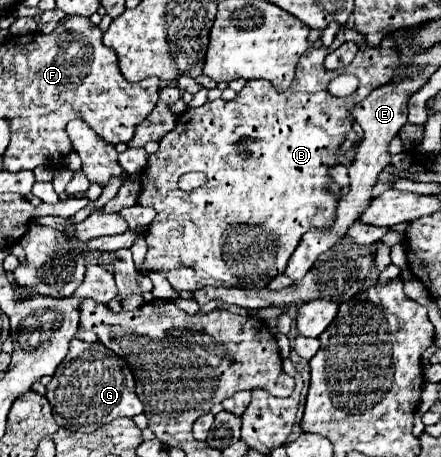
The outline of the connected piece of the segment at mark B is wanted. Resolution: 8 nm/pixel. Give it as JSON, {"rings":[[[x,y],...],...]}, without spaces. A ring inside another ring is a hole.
{"rings":[[[342,27],[328,49],[308,49],[300,57],[294,83],[288,91],[276,91],[268,80],[248,81],[234,101],[216,99],[182,113],[178,125],[160,141],[160,151],[148,157],[148,167],[142,173],[146,175],[142,205],[158,211],[156,219],[148,225],[148,269],[162,273],[176,291],[196,291],[206,285],[264,289],[276,275],[284,273],[302,235],[310,229],[330,229],[334,221],[336,195],[326,189],[330,183],[328,169],[336,165],[336,153],[344,143],[346,131],[352,129],[354,119],[350,109],[368,97],[372,89],[386,85],[398,65],[400,57],[392,35],[378,47],[368,47],[362,35]],[[346,41],[358,45],[354,61],[338,71],[328,71],[324,67],[326,55]],[[340,73],[354,73],[360,79],[360,87],[354,95],[338,99],[328,93],[330,79]],[[242,151],[248,151],[250,157],[242,159]],[[204,167],[210,167],[210,179],[204,187],[188,193],[178,187],[178,179],[184,173],[204,171]]]}

